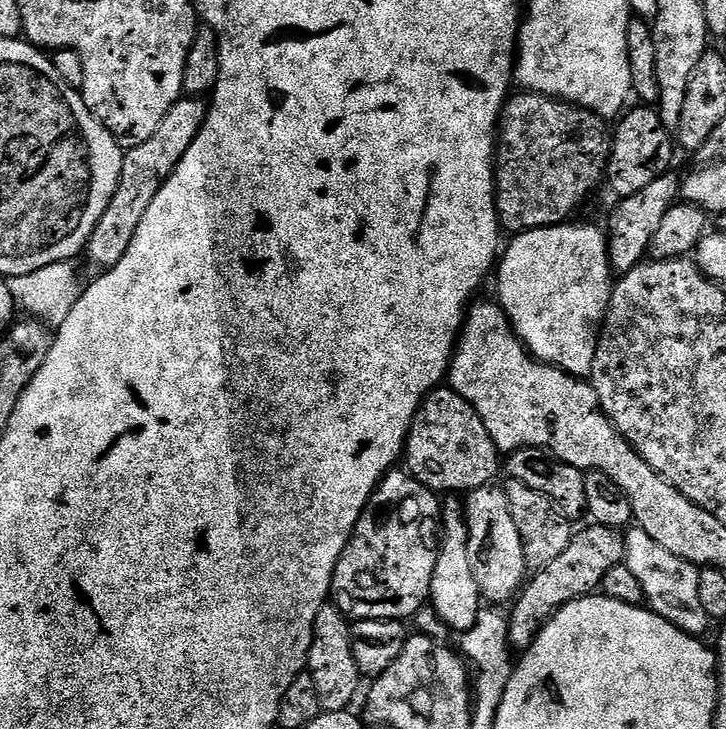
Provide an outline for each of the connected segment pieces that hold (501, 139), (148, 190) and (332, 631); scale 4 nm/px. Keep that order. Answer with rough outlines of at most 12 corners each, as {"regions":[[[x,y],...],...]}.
{"regions":[[[511,95],[493,172],[505,233],[552,228],[606,176],[594,112]],[[181,98],[142,146],[127,149],[118,190],[86,257],[118,266],[154,194],[208,117]],[[318,610],[306,669],[325,712],[353,707],[352,624]]]}

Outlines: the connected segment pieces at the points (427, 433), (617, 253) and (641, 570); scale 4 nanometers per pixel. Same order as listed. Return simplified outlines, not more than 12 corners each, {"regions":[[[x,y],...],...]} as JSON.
{"regions":[[[451,386],[424,398],[407,471],[437,494],[493,483],[502,454]],[[672,170],[615,201],[606,223],[613,273],[648,256],[682,180]],[[638,527],[624,561],[653,612],[699,637],[699,568]]]}

